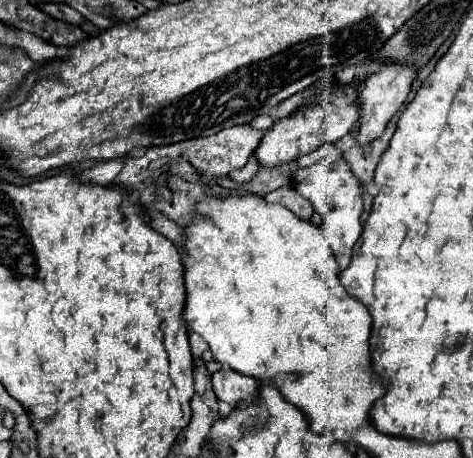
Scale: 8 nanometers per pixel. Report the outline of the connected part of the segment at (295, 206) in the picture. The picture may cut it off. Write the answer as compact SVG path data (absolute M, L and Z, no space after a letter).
M280 187L270 191L266 197L266 201L270 203L280 203L284 207L288 207L292 213L296 213L302 219L310 219L312 217L312 205L308 199L304 199L296 189L292 187Z

